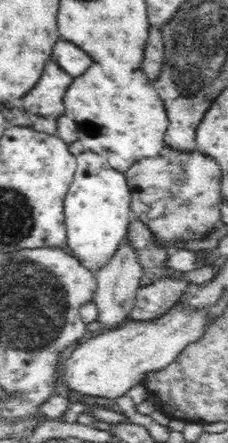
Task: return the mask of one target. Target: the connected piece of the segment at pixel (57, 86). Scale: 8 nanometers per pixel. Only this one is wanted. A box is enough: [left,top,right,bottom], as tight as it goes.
[21,58,73,116]

